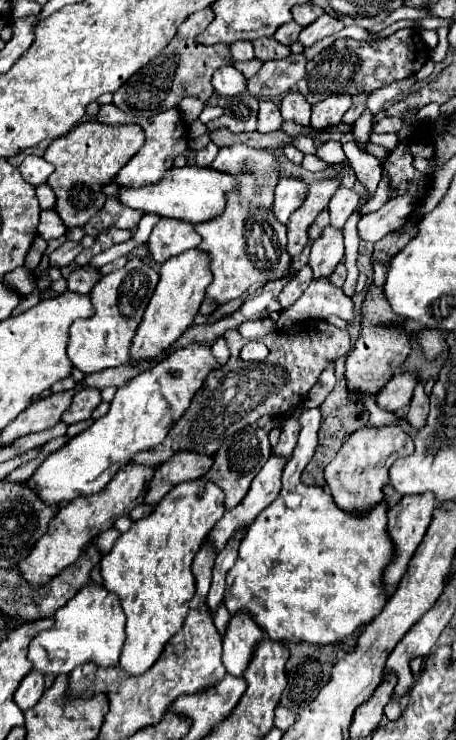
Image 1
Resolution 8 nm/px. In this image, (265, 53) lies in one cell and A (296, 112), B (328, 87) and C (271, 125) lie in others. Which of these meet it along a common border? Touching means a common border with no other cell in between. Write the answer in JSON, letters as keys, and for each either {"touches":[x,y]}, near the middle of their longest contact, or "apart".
{"A":"apart","B":"apart","C":"apart"}

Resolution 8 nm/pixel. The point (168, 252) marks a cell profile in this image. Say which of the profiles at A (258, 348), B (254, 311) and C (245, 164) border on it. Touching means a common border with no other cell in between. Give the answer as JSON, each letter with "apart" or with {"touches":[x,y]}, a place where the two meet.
{"A":"apart","B":"apart","C":{"touches":[198,235]}}

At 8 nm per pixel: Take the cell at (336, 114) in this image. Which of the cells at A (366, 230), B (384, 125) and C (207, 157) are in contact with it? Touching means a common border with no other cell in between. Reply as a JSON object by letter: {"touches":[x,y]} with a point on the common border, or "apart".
{"A":"apart","B":"apart","C":"apart"}

